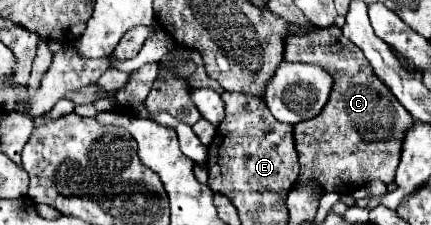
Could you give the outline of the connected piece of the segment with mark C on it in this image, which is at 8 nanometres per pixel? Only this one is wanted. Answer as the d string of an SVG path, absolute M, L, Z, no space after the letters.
M339 26L329 28L317 28L309 30L305 34L289 34L285 36L285 62L303 62L303 64L319 64L325 72L333 78L333 88L329 94L329 102L311 120L305 120L301 124L293 126L293 138L295 138L295 150L301 164L301 182L317 180L321 186L325 186L325 192L353 192L359 186L363 186L369 180L381 180L385 184L395 180L397 162L401 156L401 138L405 136L405 126L413 122L413 116L393 98L391 90L373 74L367 58L361 54L361 50L349 42Z

